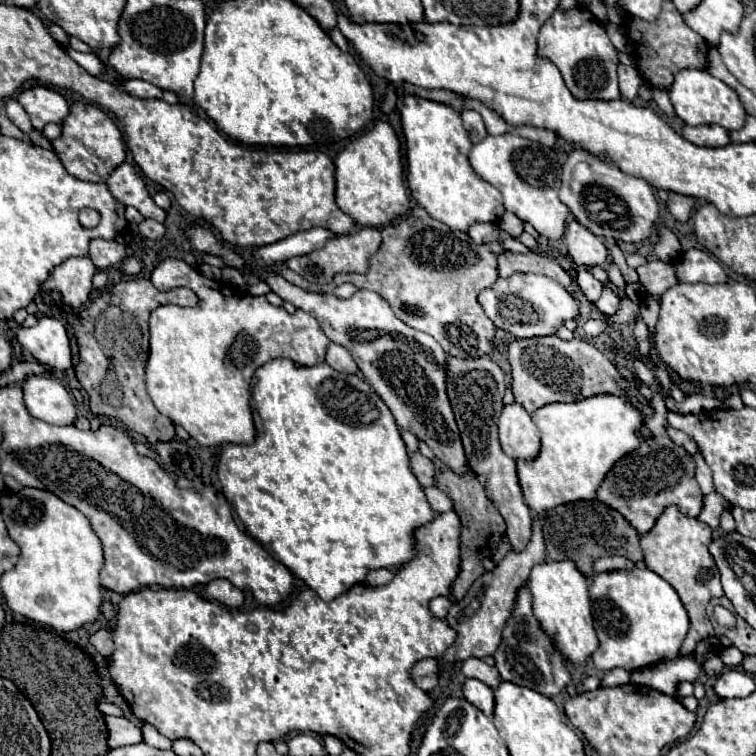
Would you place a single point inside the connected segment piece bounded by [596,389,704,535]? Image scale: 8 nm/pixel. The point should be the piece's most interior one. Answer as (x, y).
(659, 473)

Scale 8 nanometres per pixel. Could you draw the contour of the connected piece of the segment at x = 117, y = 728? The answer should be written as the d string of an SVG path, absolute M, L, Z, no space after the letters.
M108 715L106 723L110 725L110 749L122 747L122 745L134 745L142 741L140 727L134 725L130 719Z

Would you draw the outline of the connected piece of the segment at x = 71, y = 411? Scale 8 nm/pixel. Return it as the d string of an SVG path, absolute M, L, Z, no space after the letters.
M42 375L26 377L22 383L24 405L28 413L52 425L70 425L76 419L74 399L56 379Z

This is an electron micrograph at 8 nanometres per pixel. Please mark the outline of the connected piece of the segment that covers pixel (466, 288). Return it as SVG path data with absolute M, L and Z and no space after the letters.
M416 207L400 223L382 229L382 245L372 257L366 275L338 275L328 285L310 283L290 269L284 269L282 277L300 289L316 293L332 293L340 283L354 283L358 289L376 291L386 299L398 319L432 335L446 355L482 357L492 351L496 327L482 313L476 297L498 279L498 255L494 251L504 251L500 241L476 245L466 233L452 231L440 221L434 221L422 207Z

